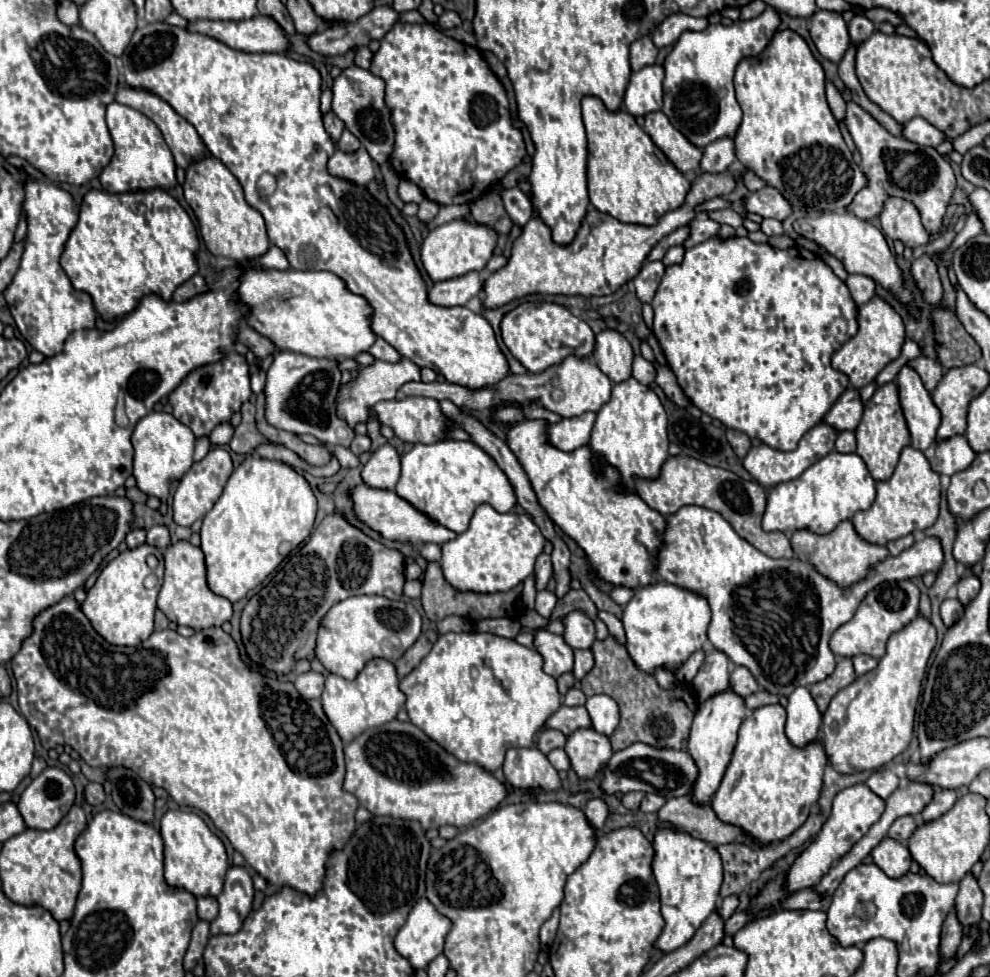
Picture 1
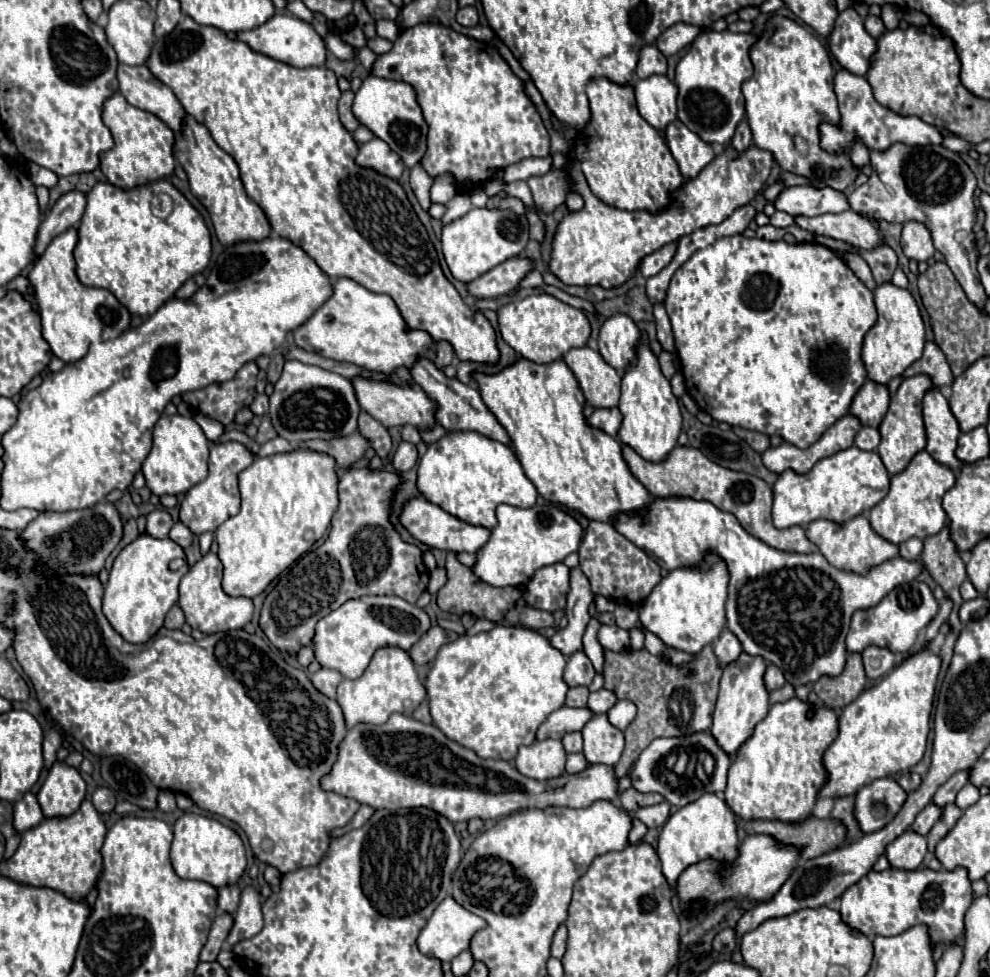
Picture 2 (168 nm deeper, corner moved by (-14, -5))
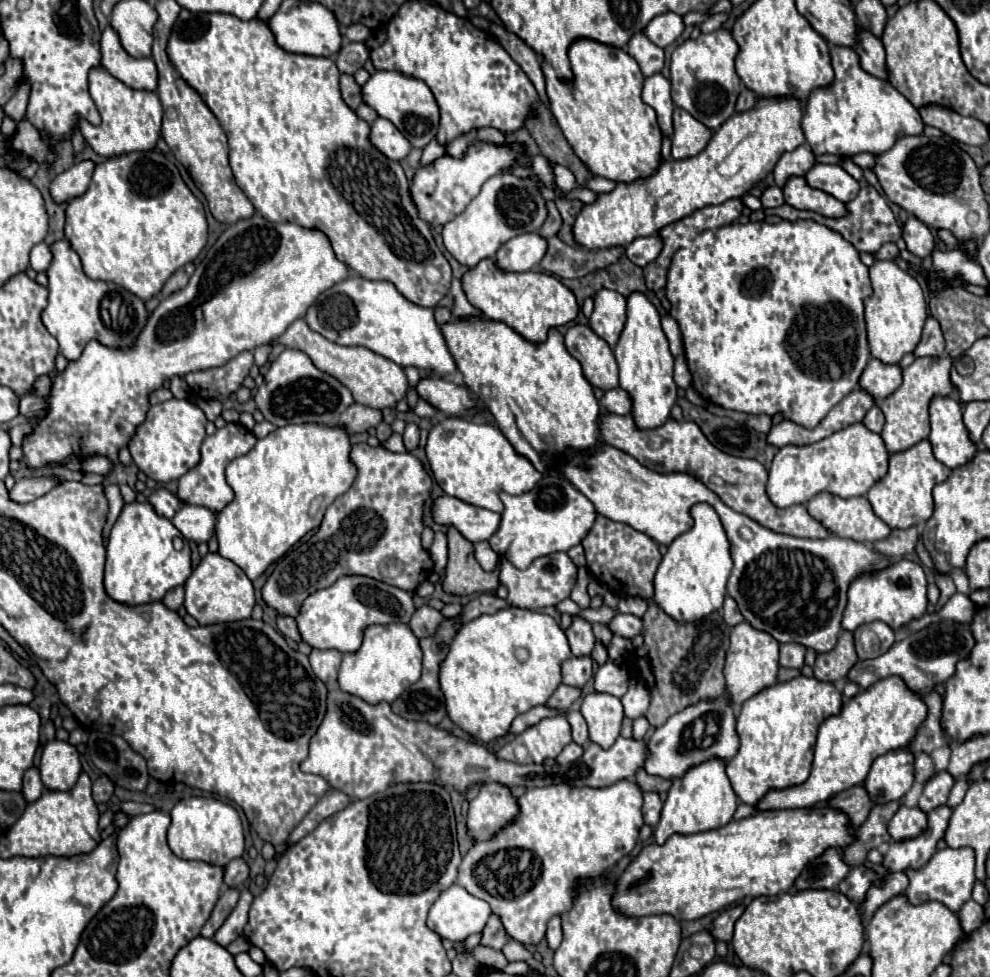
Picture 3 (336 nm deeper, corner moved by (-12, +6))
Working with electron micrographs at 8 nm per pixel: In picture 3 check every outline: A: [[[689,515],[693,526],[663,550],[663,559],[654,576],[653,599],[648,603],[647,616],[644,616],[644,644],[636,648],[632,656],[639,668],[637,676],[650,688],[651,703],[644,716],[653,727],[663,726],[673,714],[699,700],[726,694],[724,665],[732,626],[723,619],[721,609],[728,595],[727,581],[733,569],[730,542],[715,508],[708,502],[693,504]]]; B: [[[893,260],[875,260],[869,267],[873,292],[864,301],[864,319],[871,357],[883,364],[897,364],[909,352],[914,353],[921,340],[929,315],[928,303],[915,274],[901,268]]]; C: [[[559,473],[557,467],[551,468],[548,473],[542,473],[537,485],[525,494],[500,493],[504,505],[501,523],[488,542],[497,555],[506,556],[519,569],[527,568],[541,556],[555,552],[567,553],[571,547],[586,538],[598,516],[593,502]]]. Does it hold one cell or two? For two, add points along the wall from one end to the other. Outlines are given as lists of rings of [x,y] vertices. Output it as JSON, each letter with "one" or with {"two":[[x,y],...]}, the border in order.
{"A":{"two":[[651,602],[656,603],[668,615],[681,622],[700,619],[711,611],[720,610]]},"B":"one","C":"one"}

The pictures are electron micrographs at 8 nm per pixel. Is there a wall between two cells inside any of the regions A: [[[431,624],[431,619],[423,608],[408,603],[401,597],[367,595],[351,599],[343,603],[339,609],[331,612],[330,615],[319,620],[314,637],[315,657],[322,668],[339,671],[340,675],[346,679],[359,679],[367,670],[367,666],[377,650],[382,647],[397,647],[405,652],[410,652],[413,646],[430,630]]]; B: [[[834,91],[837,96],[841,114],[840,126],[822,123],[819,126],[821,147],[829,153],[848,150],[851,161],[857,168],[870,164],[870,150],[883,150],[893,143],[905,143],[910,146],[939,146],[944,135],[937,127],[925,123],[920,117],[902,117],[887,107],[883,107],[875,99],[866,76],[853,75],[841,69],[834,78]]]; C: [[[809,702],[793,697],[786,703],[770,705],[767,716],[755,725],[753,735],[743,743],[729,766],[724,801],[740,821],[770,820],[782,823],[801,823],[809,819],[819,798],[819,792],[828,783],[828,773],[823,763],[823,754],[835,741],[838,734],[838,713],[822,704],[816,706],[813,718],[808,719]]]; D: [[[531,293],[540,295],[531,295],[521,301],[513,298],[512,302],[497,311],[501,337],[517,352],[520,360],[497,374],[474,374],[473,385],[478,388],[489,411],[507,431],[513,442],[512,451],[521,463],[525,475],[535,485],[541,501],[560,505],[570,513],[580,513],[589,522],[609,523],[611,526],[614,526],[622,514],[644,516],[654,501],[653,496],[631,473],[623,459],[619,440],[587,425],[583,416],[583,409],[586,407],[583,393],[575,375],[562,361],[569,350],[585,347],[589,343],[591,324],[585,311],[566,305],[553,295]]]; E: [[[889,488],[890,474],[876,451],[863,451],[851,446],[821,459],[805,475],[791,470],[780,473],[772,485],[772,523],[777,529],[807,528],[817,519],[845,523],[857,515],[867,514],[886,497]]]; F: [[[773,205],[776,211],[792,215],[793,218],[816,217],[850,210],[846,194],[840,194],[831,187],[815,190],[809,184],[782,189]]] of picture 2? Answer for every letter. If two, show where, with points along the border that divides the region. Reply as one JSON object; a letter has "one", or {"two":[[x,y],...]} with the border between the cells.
{"A":"one","B":{"two":[[870,149],[857,138],[850,146],[849,151]]},"C":"one","D":{"two":[[520,358],[524,357],[538,363],[561,360]]},"E":"one","F":"one"}

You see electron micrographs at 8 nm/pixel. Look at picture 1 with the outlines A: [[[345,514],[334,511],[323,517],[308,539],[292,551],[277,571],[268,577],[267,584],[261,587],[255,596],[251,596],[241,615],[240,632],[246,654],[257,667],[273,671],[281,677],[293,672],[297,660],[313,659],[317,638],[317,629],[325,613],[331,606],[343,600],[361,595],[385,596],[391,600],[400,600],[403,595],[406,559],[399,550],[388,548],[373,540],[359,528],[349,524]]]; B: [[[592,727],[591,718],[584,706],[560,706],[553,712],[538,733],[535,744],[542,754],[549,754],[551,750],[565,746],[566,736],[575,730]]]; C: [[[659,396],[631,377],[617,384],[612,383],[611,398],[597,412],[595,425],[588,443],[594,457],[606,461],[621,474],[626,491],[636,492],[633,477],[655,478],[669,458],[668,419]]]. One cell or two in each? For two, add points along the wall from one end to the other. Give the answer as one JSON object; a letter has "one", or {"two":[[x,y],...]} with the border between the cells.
{"A":"one","B":{"two":[[542,729],[546,727],[558,729],[565,737]]},"C":"one"}

